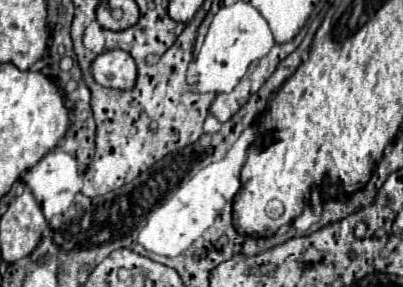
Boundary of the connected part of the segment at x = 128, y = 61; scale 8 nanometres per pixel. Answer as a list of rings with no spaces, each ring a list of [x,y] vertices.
[[[112,49],[112,51],[100,53],[94,59],[92,75],[104,87],[130,91],[136,83],[138,71],[136,71],[136,63],[130,53],[122,49]]]

